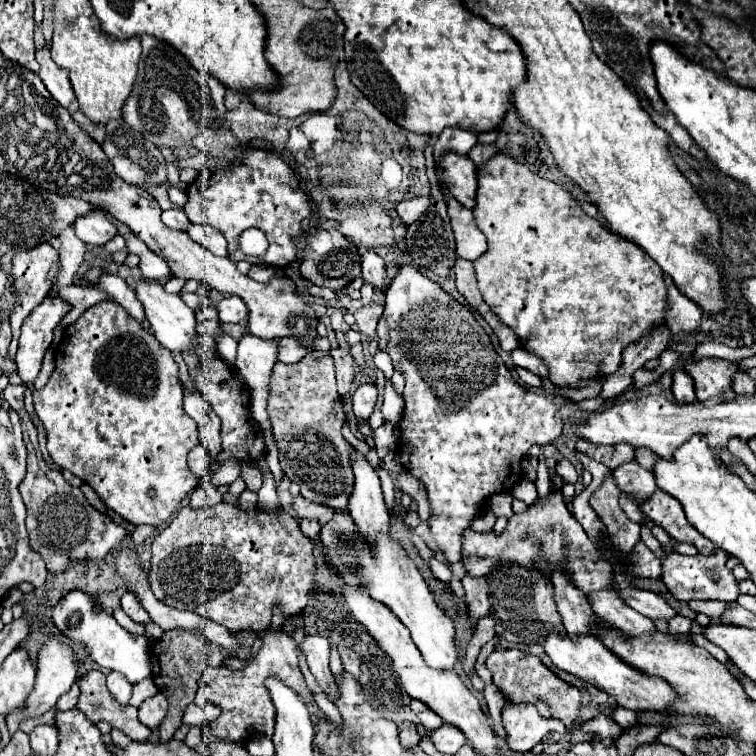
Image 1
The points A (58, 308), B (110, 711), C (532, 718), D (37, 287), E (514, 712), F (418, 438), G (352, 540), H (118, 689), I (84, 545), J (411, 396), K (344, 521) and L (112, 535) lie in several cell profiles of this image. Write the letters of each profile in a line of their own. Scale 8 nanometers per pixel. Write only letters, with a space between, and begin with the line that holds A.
A
B
C E
D
F J
G K
H
I L

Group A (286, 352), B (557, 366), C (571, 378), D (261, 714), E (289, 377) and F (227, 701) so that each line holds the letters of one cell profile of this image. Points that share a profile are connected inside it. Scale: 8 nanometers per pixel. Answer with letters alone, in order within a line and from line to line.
A
B C
D F
E

